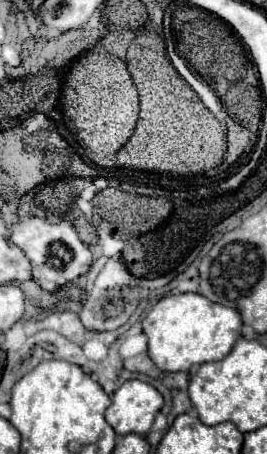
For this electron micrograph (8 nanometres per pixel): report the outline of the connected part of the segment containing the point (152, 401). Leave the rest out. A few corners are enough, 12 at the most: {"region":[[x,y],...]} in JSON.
{"region":[[128,380],[114,392],[106,422],[116,434],[146,436],[164,400]]}

